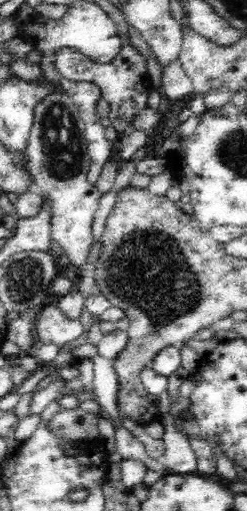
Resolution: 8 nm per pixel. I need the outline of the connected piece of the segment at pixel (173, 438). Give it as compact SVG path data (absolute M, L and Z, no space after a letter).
M167 392L157 395L159 398L160 422L164 428L162 436L165 452L160 460L165 464L168 472L186 475L196 472L197 455L190 442L183 435L178 434L175 428L175 417L170 413L172 400Z

